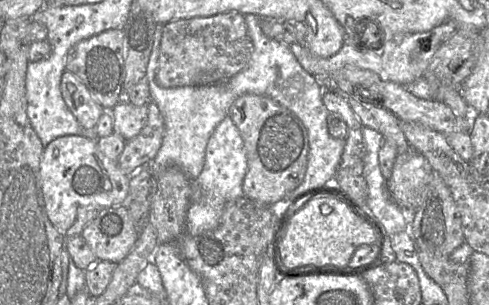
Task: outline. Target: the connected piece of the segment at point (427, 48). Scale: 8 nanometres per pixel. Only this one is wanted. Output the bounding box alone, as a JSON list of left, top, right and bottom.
[291,20,459,86]

